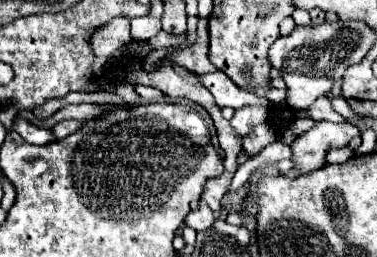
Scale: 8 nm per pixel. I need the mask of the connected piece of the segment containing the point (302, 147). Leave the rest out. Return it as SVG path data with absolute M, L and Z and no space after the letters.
M318 121L310 131L298 135L292 147L292 161L296 169L302 173L310 173L324 165L324 157L330 149L342 149L350 143L352 137L360 135L358 127L344 121L344 123L330 123Z

